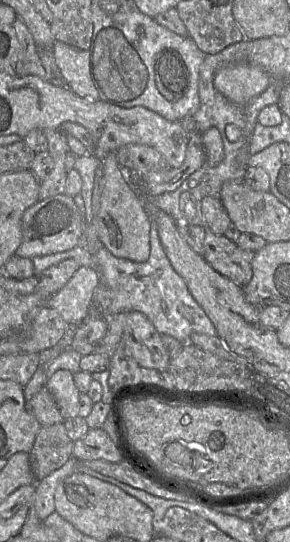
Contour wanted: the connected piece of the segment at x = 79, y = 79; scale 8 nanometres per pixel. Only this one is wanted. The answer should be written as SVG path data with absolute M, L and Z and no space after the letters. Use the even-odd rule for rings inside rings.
M55 41L52 52L69 89L80 97L99 99L98 90L92 79L90 50L78 49L64 42Z

